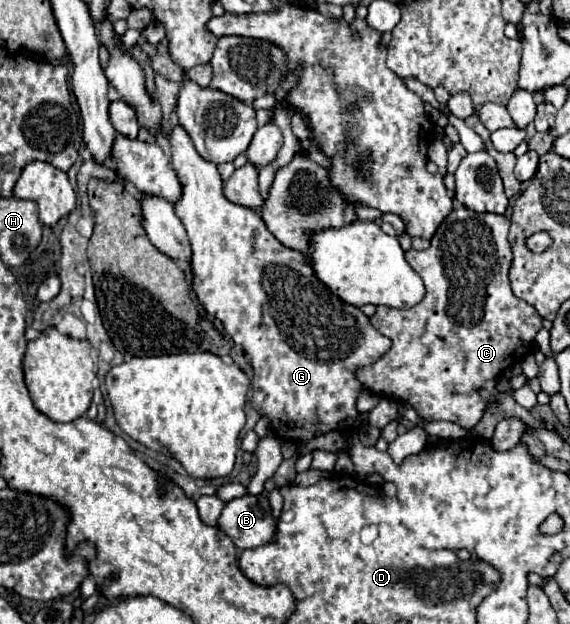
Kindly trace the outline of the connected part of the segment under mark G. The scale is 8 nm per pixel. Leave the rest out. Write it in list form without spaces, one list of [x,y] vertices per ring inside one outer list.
[[[178,125],[172,133],[170,133],[170,145],[172,145],[172,167],[178,175],[178,181],[182,185],[182,197],[174,203],[174,211],[176,211],[176,217],[182,221],[186,233],[188,233],[188,241],[190,241],[190,247],[192,247],[192,287],[194,287],[194,293],[198,295],[198,301],[202,303],[202,307],[206,309],[208,315],[216,317],[224,331],[232,337],[232,341],[236,345],[240,345],[244,349],[244,355],[252,359],[252,369],[254,369],[254,377],[252,377],[252,399],[250,399],[250,405],[260,413],[260,417],[264,419],[270,419],[270,425],[272,425],[272,431],[284,439],[284,441],[292,441],[292,443],[304,443],[304,441],[310,441],[314,437],[320,437],[324,433],[330,433],[330,431],[336,431],[340,423],[346,423],[350,419],[356,419],[358,417],[358,411],[356,411],[356,399],[358,395],[366,389],[358,379],[356,379],[356,371],[362,369],[362,367],[368,367],[372,365],[374,361],[378,361],[392,345],[392,341],[384,335],[380,335],[372,323],[370,323],[370,317],[366,317],[358,307],[350,305],[350,303],[344,303],[340,301],[340,297],[336,297],[334,293],[330,293],[330,289],[326,289],[326,285],[322,285],[322,281],[318,281],[318,277],[314,277],[314,269],[310,265],[310,255],[306,253],[300,253],[300,251],[294,251],[294,249],[288,249],[284,247],[276,237],[270,237],[270,231],[266,229],[262,217],[258,215],[256,209],[246,209],[242,205],[234,205],[232,201],[228,201],[224,197],[224,191],[222,191],[222,179],[220,179],[220,173],[216,169],[214,163],[210,161],[204,161],[202,157],[198,157],[198,151],[194,149],[188,133]]]

